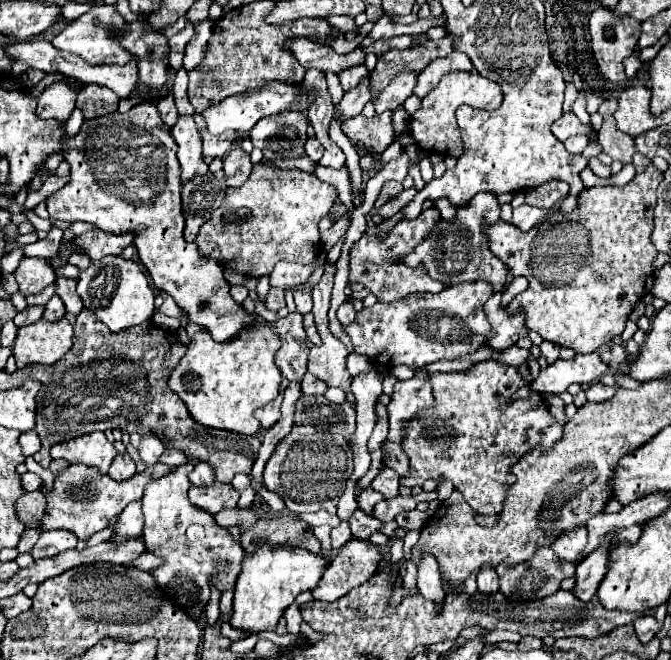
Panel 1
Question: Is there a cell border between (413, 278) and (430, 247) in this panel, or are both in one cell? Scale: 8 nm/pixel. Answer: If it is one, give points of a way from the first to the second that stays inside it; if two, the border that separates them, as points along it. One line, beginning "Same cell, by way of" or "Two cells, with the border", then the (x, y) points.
Two cells, with the border (400, 262), (409, 268), (416, 268), (420, 265), (424, 266), (424, 269), (434, 281)

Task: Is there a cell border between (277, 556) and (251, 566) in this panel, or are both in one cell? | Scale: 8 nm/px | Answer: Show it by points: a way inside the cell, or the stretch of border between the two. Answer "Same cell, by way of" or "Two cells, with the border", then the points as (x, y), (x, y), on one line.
Same cell, by way of (269, 576)

